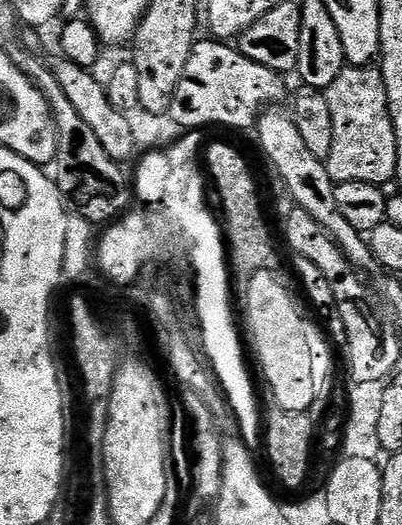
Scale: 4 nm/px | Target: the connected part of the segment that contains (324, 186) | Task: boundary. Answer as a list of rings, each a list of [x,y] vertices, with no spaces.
[[[269,107],[260,114],[259,121],[254,126],[254,134],[260,140],[260,149],[268,156],[270,164],[276,168],[278,176],[284,180],[288,193],[293,197],[295,208],[306,211],[315,221],[326,230],[336,241],[337,247],[346,255],[349,263],[357,270],[376,269],[377,261],[373,257],[372,248],[366,240],[365,234],[359,233],[350,222],[338,211],[336,198],[336,182],[327,173],[325,162],[316,157],[306,147],[302,134],[294,123],[291,112],[284,107]]]

